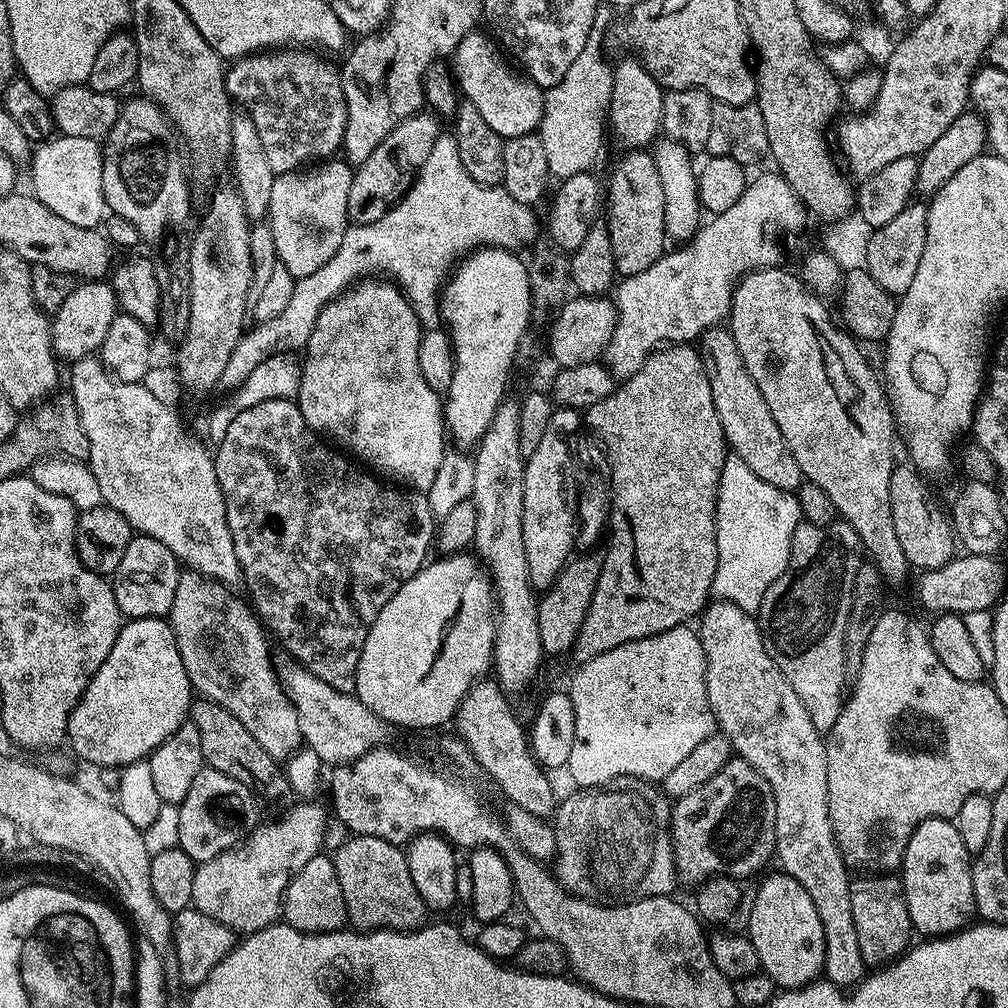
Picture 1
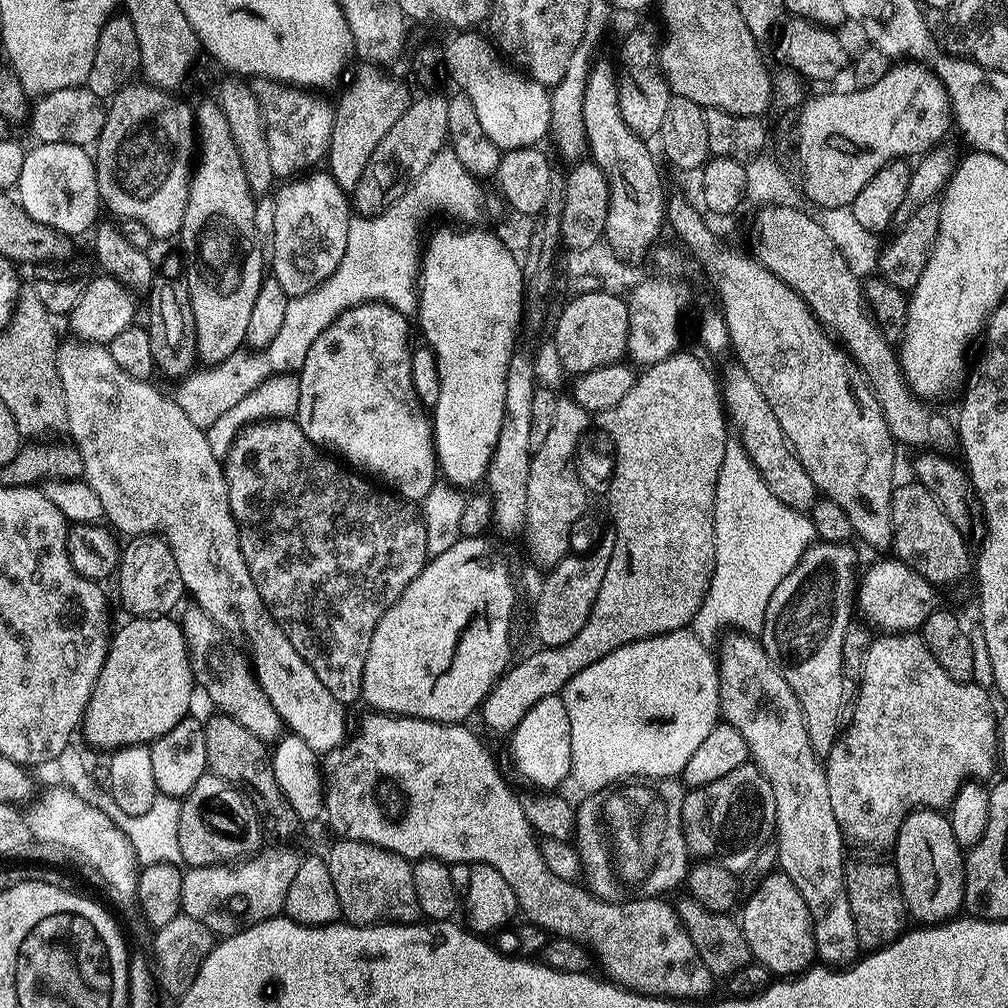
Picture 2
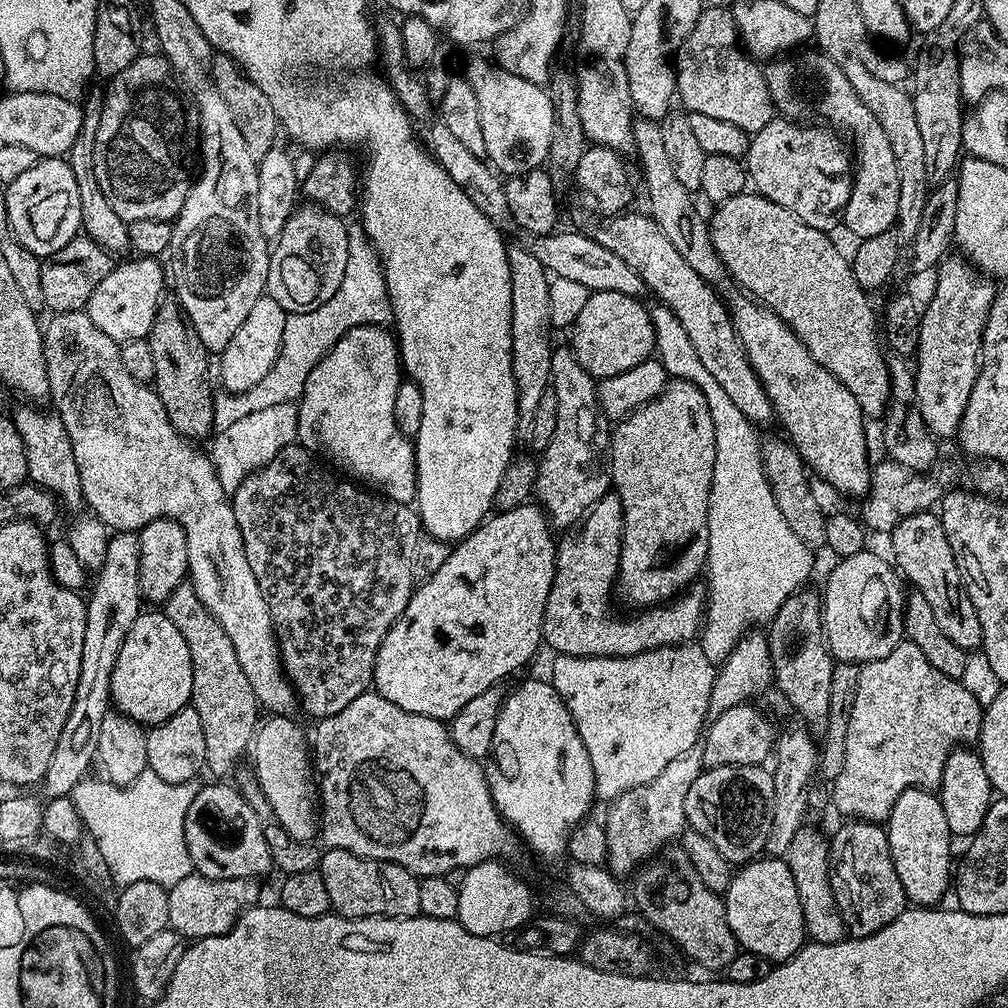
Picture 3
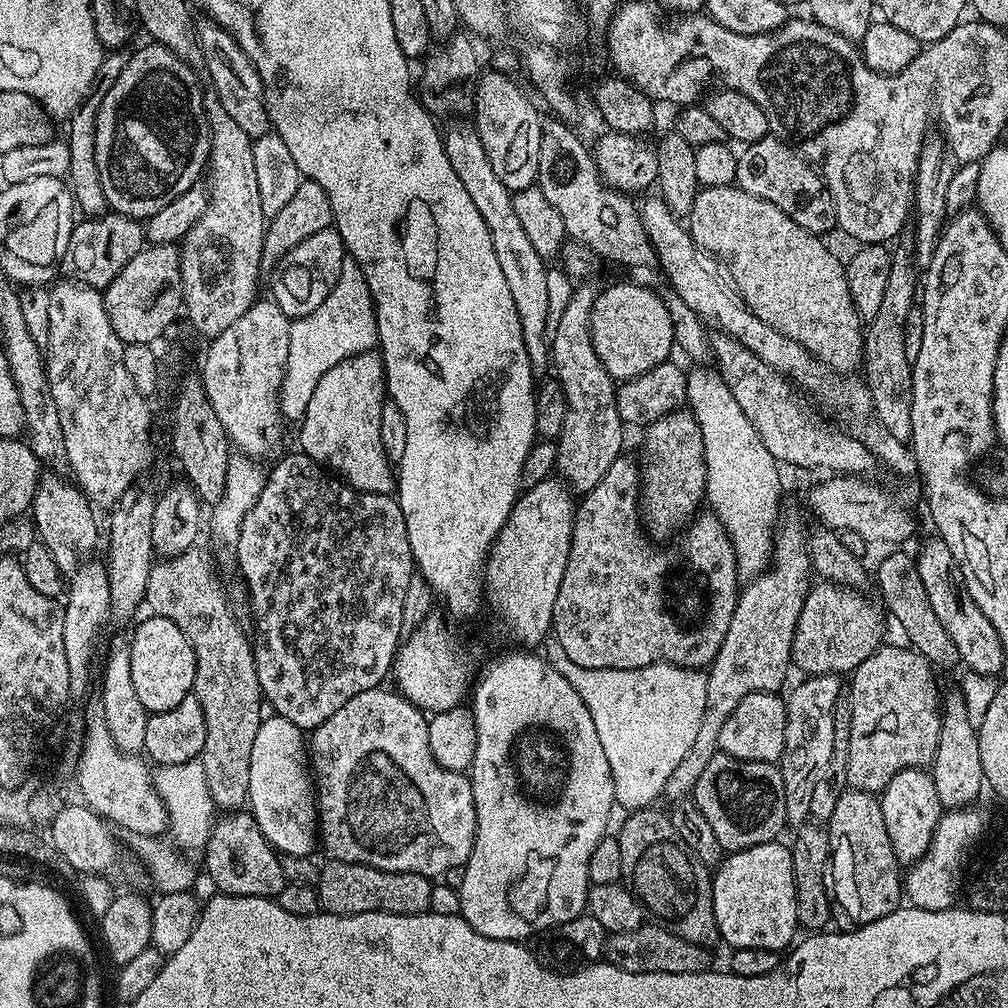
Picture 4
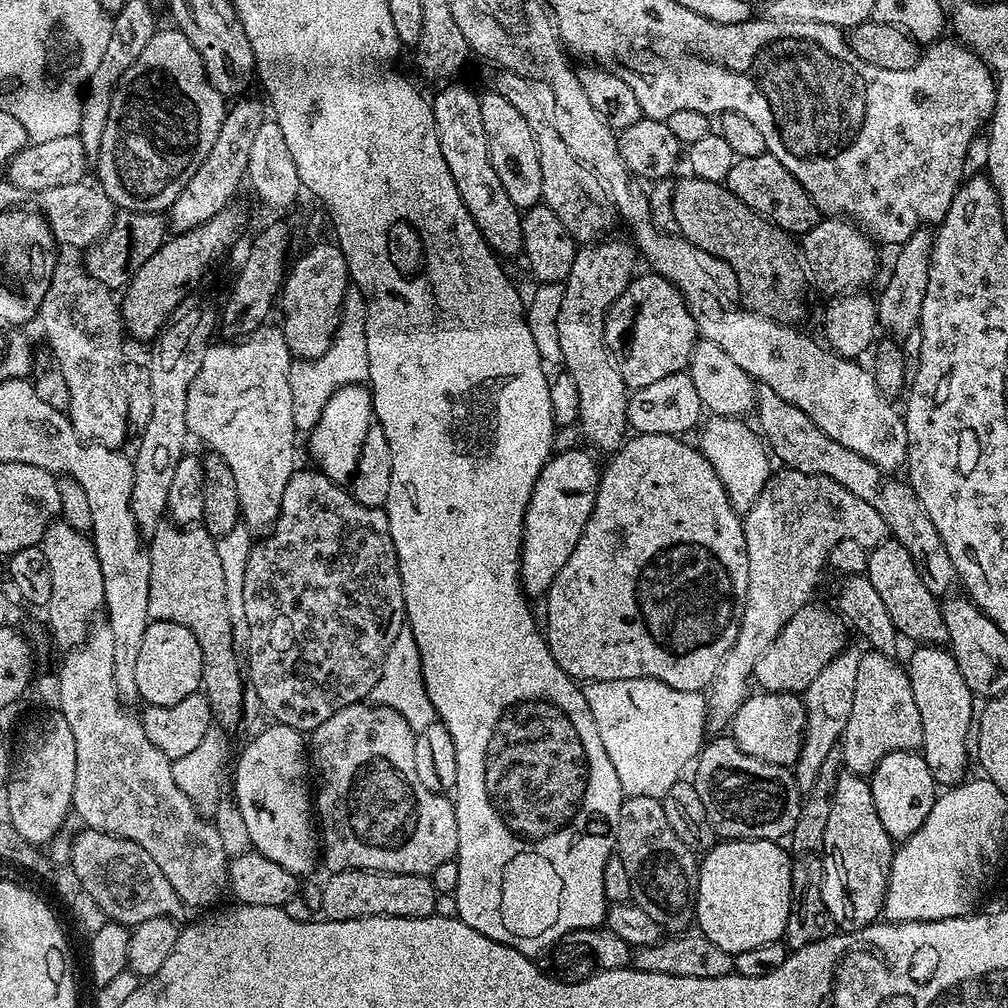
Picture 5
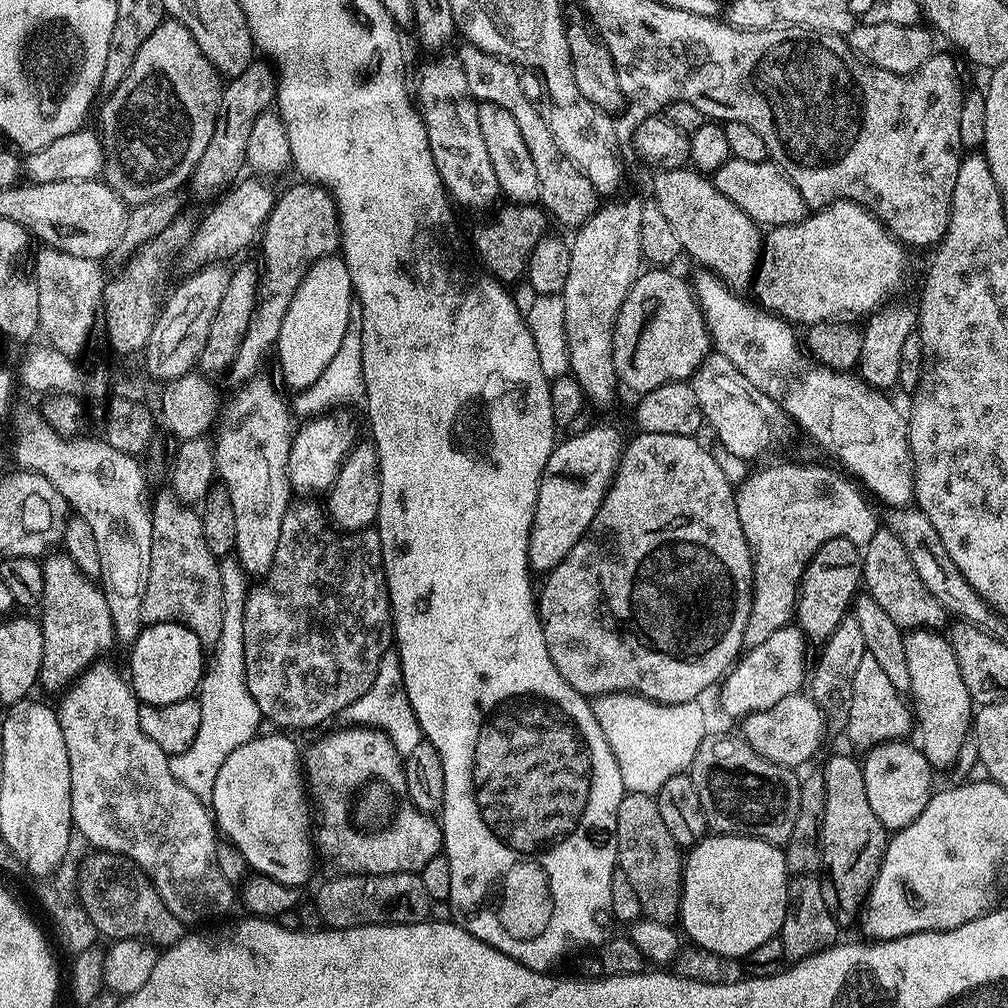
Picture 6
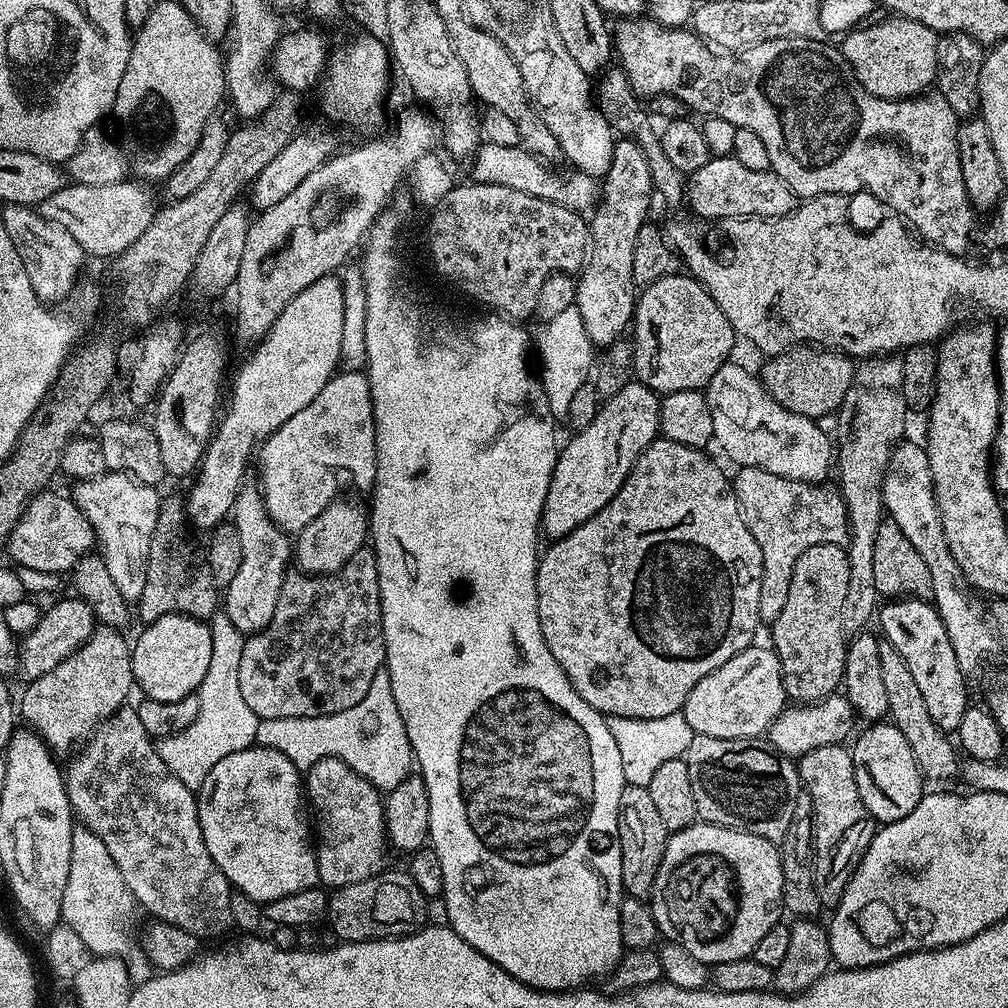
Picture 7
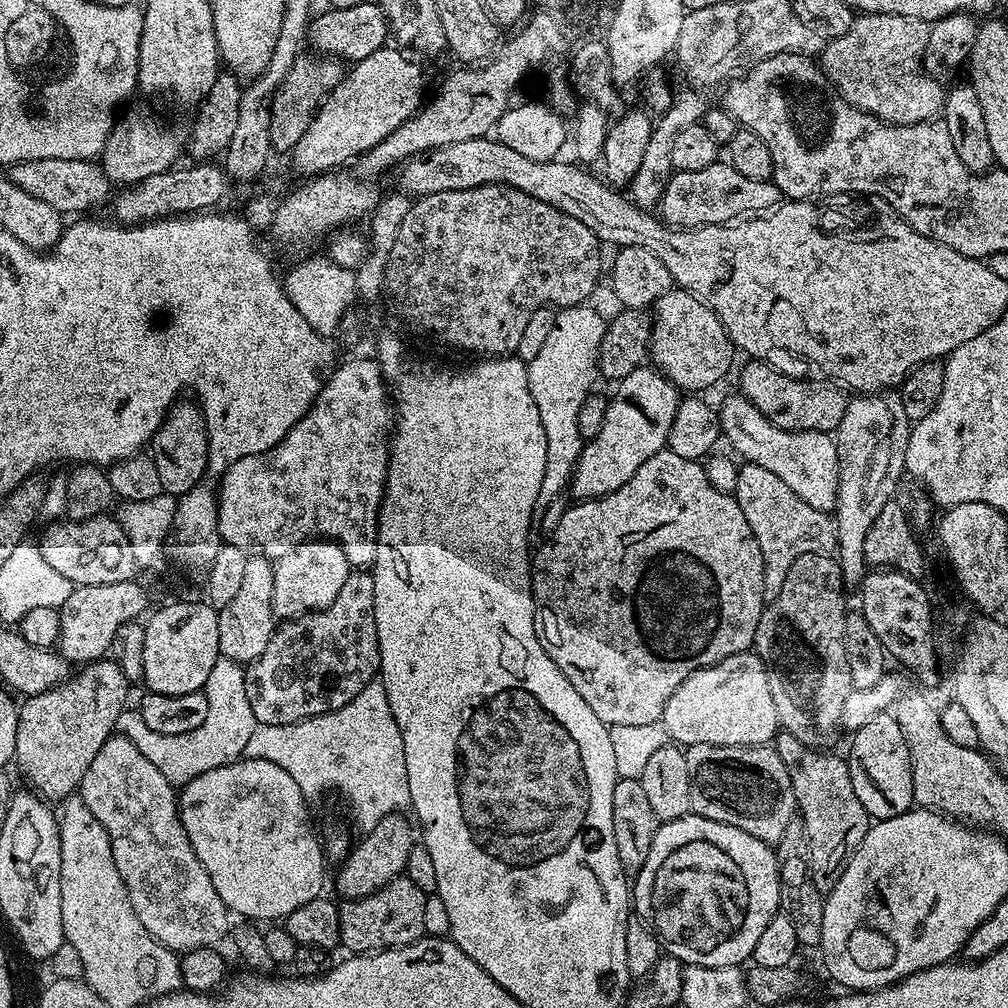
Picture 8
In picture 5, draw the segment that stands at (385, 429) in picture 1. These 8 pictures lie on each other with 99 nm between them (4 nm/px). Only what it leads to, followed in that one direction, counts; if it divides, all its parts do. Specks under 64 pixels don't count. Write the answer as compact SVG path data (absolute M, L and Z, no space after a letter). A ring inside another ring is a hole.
M347 384L338 389L326 402L318 422L306 436L308 448L316 459L315 467L335 484L347 485L356 473L367 431L373 423L372 393L364 384Z

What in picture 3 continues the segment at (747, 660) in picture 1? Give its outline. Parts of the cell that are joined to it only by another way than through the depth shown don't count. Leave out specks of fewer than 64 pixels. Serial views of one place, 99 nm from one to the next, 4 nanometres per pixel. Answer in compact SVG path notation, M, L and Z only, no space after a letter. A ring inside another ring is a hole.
M800 827L787 841L788 869L794 874L794 882L798 886L798 894L802 902L804 915L804 931L809 941L818 944L834 944L845 939L846 929L840 907L836 904L836 891L832 889L832 861L830 859L830 844L816 828Z

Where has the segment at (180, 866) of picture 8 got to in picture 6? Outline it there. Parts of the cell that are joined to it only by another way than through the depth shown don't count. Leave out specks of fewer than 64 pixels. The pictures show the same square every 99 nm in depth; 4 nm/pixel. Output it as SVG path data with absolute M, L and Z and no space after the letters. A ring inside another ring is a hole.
M106 662L97 663L89 668L80 677L75 687L63 697L65 700L62 706L59 705L58 708L62 738L66 742L66 758L70 758L70 810L72 811L72 822L75 831L79 835L81 832L94 847L101 848L104 851L101 853L123 858L129 864L139 868L147 876L149 882L156 887L162 902L170 910L170 914L178 917L184 925L203 925L200 924L203 920L212 920L215 916L226 915L232 908L232 894L234 894L234 887L230 882L226 882L226 878L222 876L222 872L218 868L218 854L216 853L218 829L214 823L214 817L205 801L199 800L194 794L190 794L190 790L186 790L186 786L182 786L182 782L178 782L178 778L174 778L174 774L170 774L169 757L162 750L158 750L158 745L150 742L150 738L146 738L146 734L142 734L142 726L138 726L138 710L141 701L136 699L136 693L133 692L131 683L125 677L123 680L114 669L104 663Z

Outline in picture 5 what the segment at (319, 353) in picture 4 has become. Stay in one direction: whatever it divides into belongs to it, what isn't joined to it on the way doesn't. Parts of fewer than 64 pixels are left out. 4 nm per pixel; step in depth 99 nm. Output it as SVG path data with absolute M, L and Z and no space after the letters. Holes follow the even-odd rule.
M349 290L344 296L344 307L336 334L332 337L326 354L317 360L301 359L293 363L290 374L290 394L294 402L294 426L297 433L307 434L318 422L326 402L342 386L364 384L368 379L368 359L366 358L366 310L368 301L358 290Z

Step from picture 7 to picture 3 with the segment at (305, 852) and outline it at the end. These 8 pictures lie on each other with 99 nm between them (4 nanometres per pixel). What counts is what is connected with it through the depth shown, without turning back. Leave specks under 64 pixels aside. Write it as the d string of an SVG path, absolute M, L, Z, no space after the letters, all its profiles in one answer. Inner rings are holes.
M272 714L259 725L258 731L255 733L254 739L254 750L256 748L256 765L254 765L254 771L256 774L256 781L260 783L260 789L262 794L266 794L266 798L270 802L272 807L272 812L276 816L276 823L281 824L281 826L286 830L286 834L290 834L293 840L306 840L311 841L313 839L312 835L315 837L318 832L318 792L314 787L314 780L312 784L312 776L314 777L314 764L310 759L310 744L306 739L306 732L303 732L298 725L292 721L293 717L288 714Z

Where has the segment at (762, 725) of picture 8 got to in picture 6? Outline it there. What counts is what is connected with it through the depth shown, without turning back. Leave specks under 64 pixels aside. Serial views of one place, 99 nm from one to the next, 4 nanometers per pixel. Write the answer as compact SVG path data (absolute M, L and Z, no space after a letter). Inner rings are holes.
M789 626L778 630L778 634L770 634L766 642L748 648L719 685L721 710L728 716L745 718L774 706L774 702L782 702L782 698L797 695L801 691L800 683L806 680L804 644L806 638L799 627Z

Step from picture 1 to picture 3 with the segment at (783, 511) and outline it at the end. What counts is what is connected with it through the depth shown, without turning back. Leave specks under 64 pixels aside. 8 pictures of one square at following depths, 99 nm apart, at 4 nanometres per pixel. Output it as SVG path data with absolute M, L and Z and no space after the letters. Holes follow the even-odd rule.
M657 303L651 309L652 325L656 331L656 348L662 366L669 377L678 380L692 380L702 394L706 394L706 406L710 406L710 418L714 418L714 478L710 490L708 503L708 558L706 561L706 611L702 631L698 643L702 654L710 658L710 662L717 666L726 662L734 650L737 642L747 636L749 631L757 626L764 626L775 616L776 611L790 598L792 593L803 589L812 572L813 549L782 518L782 510L778 510L778 502L774 502L774 494L770 482L764 473L764 463L760 457L761 437L756 437L757 425L734 406L733 400L727 396L726 389L706 371L706 365L698 359L698 353L690 342L690 334L686 334L682 322L670 311L665 304Z

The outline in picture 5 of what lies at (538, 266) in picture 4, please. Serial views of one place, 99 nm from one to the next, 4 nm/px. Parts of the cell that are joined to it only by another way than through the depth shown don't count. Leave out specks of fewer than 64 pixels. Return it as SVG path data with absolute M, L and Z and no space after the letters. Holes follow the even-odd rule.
M445 83L441 87L444 89L436 97L433 95L430 100L442 158L446 158L446 166L450 166L454 186L458 186L458 194L462 194L462 202L466 202L466 210L470 210L470 218L474 218L478 230L486 238L493 252L501 258L519 257L524 251L520 225L521 209L516 208L514 202L510 202L498 174L494 174L486 142L486 130L482 126L480 97L460 83Z

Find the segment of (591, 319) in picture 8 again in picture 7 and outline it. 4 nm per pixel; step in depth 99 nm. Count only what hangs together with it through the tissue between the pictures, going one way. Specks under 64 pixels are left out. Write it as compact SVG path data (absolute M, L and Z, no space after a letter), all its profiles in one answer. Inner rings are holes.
M575 306L562 310L562 314L550 318L543 325L540 332L540 372L538 368L538 379L546 394L546 402L550 406L553 417L567 417L570 410L570 402L574 399L574 393L579 390L589 379L594 368L594 345L586 334L586 326L582 326L582 316L578 314Z

